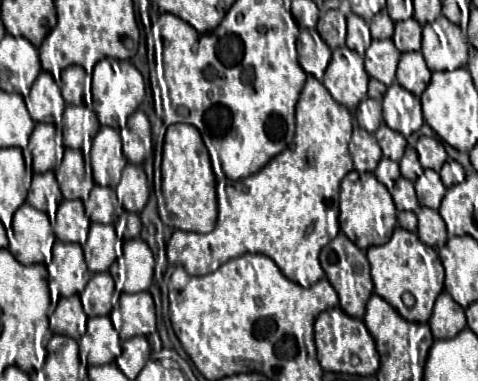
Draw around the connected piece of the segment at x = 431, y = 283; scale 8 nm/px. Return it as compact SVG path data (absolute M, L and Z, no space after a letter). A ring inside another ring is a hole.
M397 227L387 243L367 249L367 259L371 263L371 277L373 277L375 293L383 297L385 301L389 301L389 305L393 305L401 313L401 317L405 317L407 321L427 323L427 319L431 317L435 299L443 291L443 279L445 279L443 265L439 261L437 251L421 243L415 233ZM405 291L409 291L415 297L415 305L411 309L407 309L401 301L401 295Z

